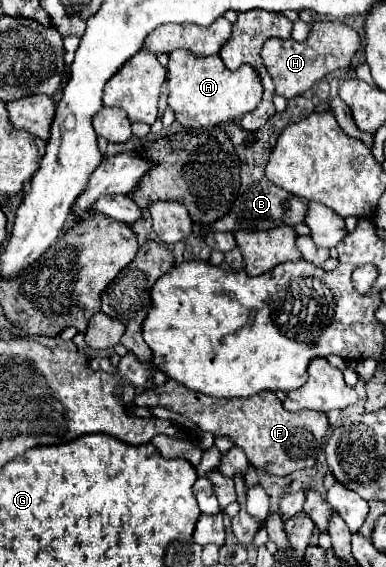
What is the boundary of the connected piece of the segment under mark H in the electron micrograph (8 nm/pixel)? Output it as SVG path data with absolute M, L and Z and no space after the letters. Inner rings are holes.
M321 20L313 24L311 34L305 42L295 42L293 38L287 40L271 38L269 42L265 42L261 50L261 58L275 82L277 94L281 94L283 98L295 98L307 92L313 86L313 82L325 78L327 74L339 68L347 68L359 48L361 48L361 38L353 28L349 28L343 22Z

